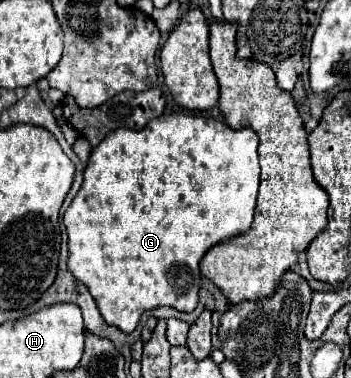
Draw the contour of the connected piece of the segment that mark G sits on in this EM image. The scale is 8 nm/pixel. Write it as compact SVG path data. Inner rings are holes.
M173 113L173 115L161 115L153 119L145 129L133 133L133 129L117 129L117 133L109 133L97 149L91 151L89 165L83 175L83 185L79 193L75 195L73 203L67 207L63 215L63 223L67 229L69 237L69 261L67 267L73 273L75 279L85 283L103 315L103 319L109 325L119 327L125 335L131 335L141 319L141 315L149 309L169 305L179 311L193 311L197 301L199 301L199 287L201 287L201 273L199 273L199 261L203 255L217 243L229 241L233 237L245 235L251 229L253 223L253 213L255 213L255 199L257 199L257 187L259 187L259 159L257 159L257 135L251 129L231 129L229 125L221 121L211 121L205 117L195 117L195 115L183 115L183 113Z

